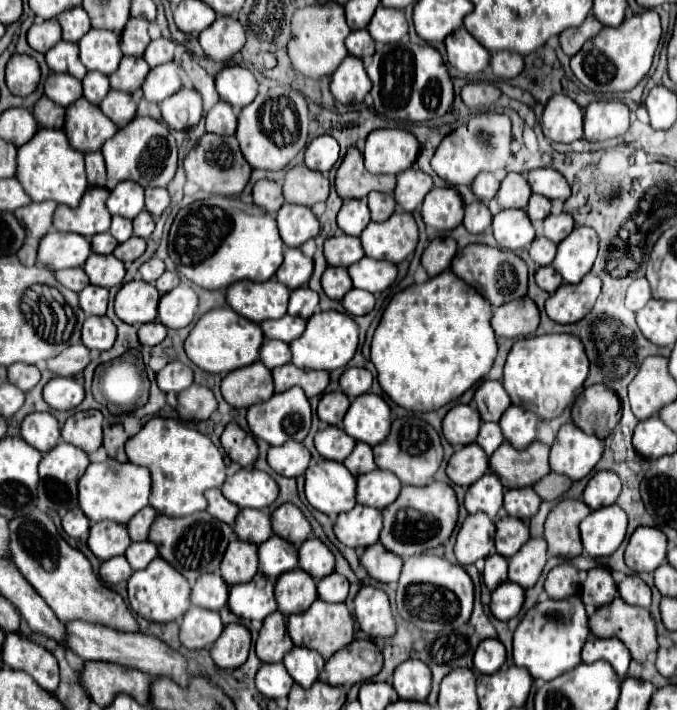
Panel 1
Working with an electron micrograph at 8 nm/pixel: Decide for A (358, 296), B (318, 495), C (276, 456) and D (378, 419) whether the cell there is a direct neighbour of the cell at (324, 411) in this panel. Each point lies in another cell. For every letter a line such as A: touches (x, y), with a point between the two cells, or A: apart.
A: apart
B: apart
C: apart
D: touches (345, 413)

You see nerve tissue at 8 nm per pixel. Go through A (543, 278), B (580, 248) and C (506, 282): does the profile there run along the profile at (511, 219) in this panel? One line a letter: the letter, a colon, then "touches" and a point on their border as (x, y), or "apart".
A: apart
B: apart
C: touches (504, 248)

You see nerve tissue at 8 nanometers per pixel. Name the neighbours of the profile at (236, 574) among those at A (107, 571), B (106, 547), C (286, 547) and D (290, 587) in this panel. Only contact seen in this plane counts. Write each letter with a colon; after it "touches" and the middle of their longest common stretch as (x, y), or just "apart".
A: apart
B: apart
C: touches (257, 558)
D: apart

